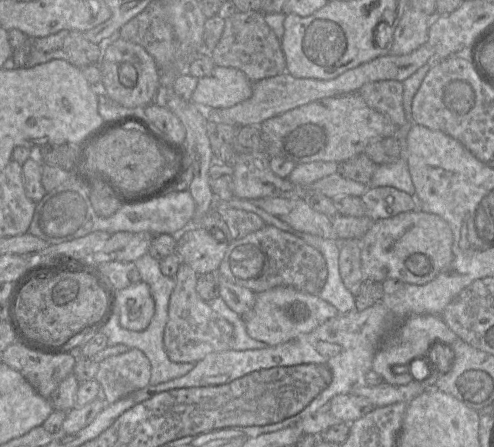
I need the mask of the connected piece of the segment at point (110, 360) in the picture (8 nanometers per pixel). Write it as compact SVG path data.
M139 349L105 358L99 363L95 380L104 392L107 405L149 385L151 364Z

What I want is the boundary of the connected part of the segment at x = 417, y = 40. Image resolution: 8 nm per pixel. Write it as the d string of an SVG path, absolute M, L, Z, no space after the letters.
M408 6L395 29L390 53L405 55L427 43L433 16Z

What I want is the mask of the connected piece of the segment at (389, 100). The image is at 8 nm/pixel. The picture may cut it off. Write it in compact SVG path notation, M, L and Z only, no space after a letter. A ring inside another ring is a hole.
M381 80L363 85L357 93L366 104L386 115L396 126L405 124L403 84L398 80Z

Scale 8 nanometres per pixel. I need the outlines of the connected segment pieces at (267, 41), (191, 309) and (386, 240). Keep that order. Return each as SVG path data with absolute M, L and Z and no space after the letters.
M237 11L225 19L222 37L210 55L216 66L237 68L253 83L286 72L282 42L266 23L262 11Z
M182 262L175 276L176 286L170 296L168 321L164 330L166 353L176 363L197 363L210 353L229 350L234 337L233 325L198 295L197 279L194 270Z
M420 209L373 221L361 238L361 265L365 279L399 279L422 285L436 278L453 260L453 233L442 217Z

